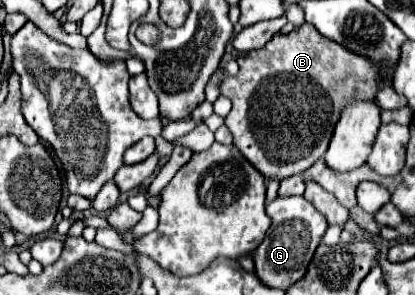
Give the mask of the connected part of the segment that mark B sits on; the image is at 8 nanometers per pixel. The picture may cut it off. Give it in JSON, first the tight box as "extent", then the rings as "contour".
{"extent":[220,25,378,179],"contour":[[[304,25],[288,35],[276,33],[262,49],[248,51],[238,57],[240,71],[234,77],[226,77],[220,85],[220,93],[232,101],[232,111],[224,123],[236,139],[240,153],[266,177],[286,179],[312,167],[328,149],[334,127],[342,109],[352,101],[370,101],[376,95],[378,67],[362,55],[344,51],[338,43],[324,39],[312,25]]]}

